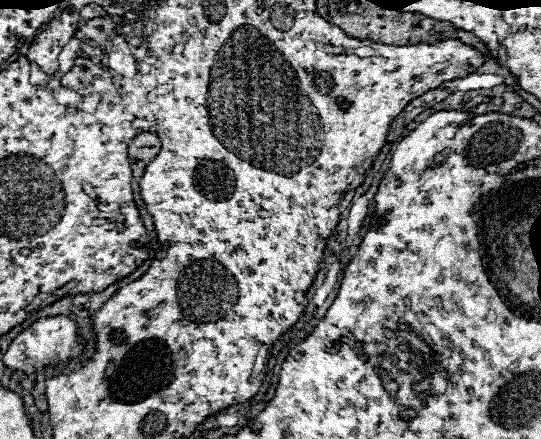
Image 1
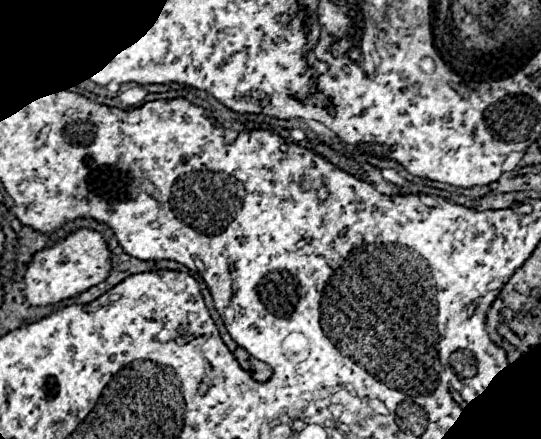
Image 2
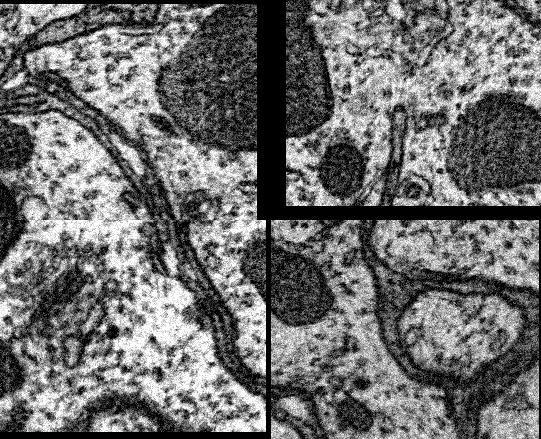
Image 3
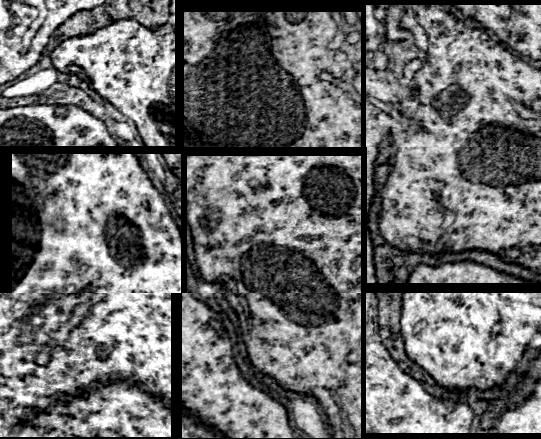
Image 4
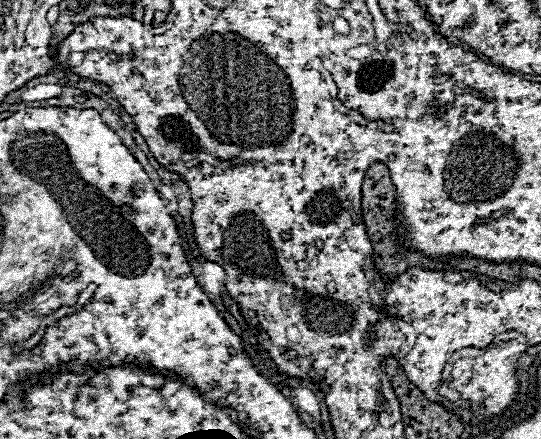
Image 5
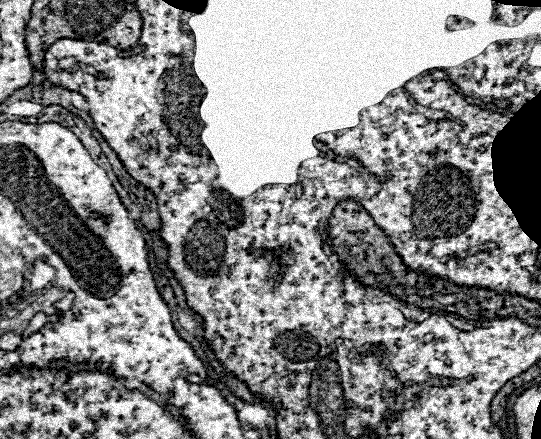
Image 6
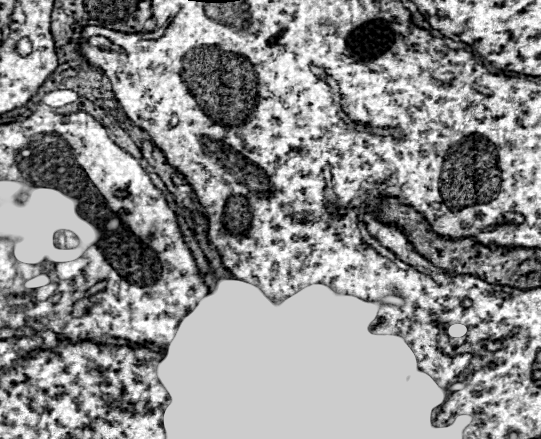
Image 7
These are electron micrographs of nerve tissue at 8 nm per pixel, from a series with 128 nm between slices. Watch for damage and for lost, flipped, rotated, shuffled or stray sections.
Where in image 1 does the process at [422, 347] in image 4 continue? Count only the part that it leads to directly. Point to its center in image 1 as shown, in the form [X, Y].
[52, 341]

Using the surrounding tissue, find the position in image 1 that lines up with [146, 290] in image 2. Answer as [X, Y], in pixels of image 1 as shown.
[103, 277]

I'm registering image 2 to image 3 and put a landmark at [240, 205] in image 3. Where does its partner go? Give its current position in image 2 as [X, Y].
[299, 223]

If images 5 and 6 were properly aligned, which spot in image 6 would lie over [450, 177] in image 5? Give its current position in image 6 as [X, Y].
[421, 208]

